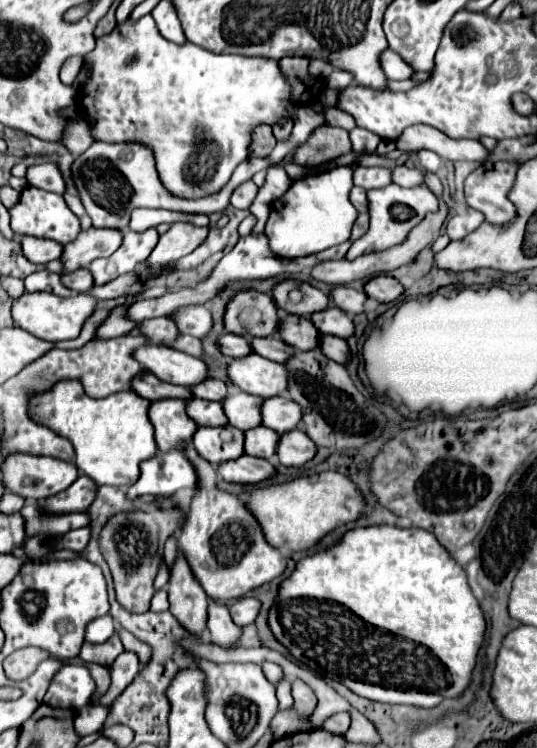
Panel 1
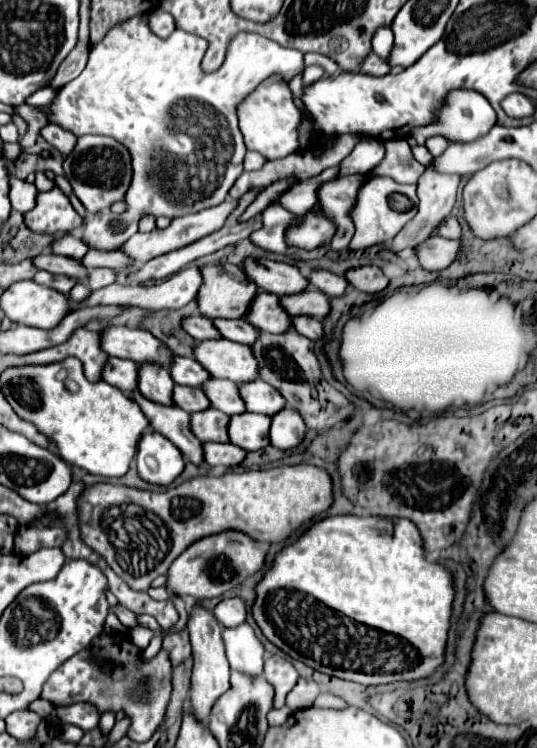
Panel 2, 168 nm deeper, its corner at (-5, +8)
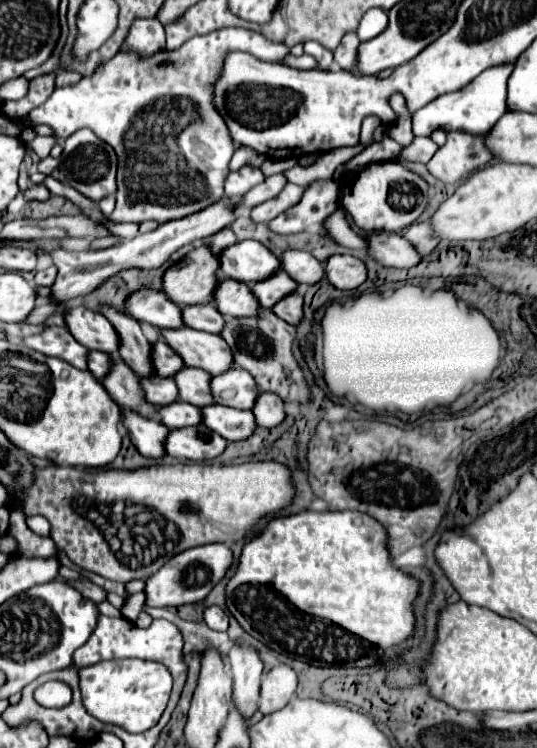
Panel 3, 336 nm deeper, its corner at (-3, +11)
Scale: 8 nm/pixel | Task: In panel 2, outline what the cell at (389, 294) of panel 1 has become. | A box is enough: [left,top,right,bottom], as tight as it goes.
[345,265,389,293]

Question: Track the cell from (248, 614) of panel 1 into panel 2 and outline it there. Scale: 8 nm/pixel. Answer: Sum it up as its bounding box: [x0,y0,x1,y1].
[213,597,245,627]

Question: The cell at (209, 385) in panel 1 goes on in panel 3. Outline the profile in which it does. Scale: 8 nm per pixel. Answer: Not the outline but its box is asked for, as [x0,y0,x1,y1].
[153,342,185,376]

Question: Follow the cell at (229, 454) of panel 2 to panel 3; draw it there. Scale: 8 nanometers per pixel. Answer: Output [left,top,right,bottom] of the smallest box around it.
[167,424,227,460]

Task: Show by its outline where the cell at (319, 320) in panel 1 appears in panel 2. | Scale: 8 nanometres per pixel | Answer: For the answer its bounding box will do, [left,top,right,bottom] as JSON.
[279,287,329,319]

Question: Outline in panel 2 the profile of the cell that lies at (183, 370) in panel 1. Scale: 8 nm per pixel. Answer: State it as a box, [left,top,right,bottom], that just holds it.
[101,327,171,365]

